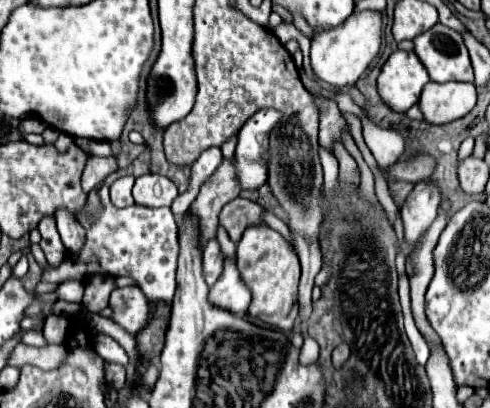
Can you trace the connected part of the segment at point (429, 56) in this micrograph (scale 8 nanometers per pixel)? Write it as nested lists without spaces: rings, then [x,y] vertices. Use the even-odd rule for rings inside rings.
[[[435,24],[413,40],[413,52],[427,68],[431,82],[473,82],[473,68],[469,62],[463,38],[453,28]]]

